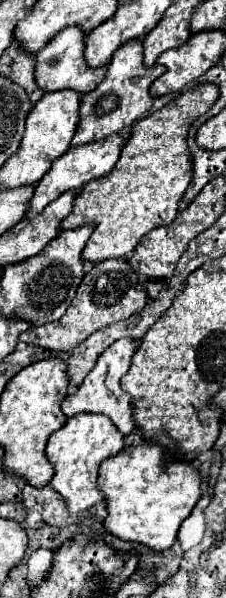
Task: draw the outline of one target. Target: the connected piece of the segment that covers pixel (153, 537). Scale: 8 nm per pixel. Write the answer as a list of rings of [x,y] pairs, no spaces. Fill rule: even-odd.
[[[140,441],[136,447],[128,447],[104,459],[100,465],[98,489],[104,493],[108,505],[104,527],[124,541],[138,541],[154,551],[164,551],[172,547],[180,523],[198,503],[200,483],[202,475],[190,461],[174,455],[164,457],[164,447]]]

